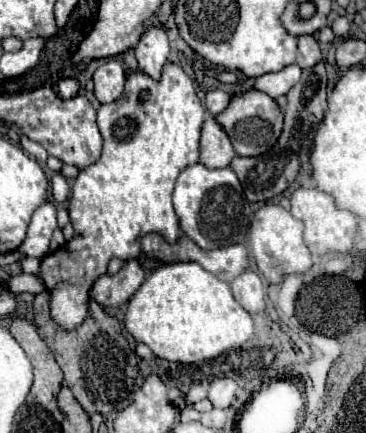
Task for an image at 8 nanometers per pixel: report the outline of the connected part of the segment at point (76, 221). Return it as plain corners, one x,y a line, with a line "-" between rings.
165,63
165,65
163,65
161,79
151,79
147,73
135,69
131,75
127,75
123,95
121,95
117,101
99,107
99,111
97,111
97,125
99,125
101,135
103,135
103,153
101,153
101,157
99,157
97,163
93,163
93,165
81,169
81,173
79,173
77,179
75,179
73,189
71,189
71,197
69,197
69,201
67,201
67,211
69,211
71,225
73,225
75,233
73,233
73,237
71,237
61,249
57,249
55,253
49,253
49,255
45,255
45,257
41,259
39,273
37,273
37,277
39,277
41,283
43,283
43,287
49,291
51,319
53,319
55,323
59,323
63,329
73,331
75,327
79,327
79,325
85,323
85,319
87,319
87,315
89,315
91,287
93,287
93,283
95,283
99,277
103,277
103,275
107,273
107,263
109,263
111,257
119,257
121,261
127,261
127,259
137,257
137,255
141,253
141,249
139,249
139,237
141,237
141,235
147,235
147,233
151,233
151,231
157,231
157,233
161,233
161,235
165,235
165,239
167,239
169,243
177,241
177,237
179,237
179,217
177,217
177,213
175,213
175,209
173,209
173,203
171,203
173,185
175,185
177,175
179,175
185,167
189,167
189,165
193,165
193,163
199,161
199,133
201,133
203,121
205,121
205,107
201,105
201,101
199,101
199,97
197,97
197,93
195,93
195,83
193,83
193,79
191,79
179,65
175,65
175,63

